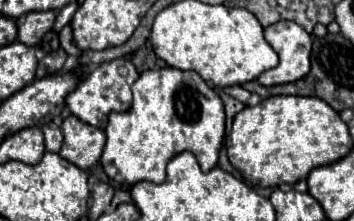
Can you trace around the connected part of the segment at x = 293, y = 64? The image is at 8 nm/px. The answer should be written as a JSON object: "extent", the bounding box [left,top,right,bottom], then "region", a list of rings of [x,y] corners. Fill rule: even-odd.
{"extent":[256,21,312,87],"region":[[[278,21],[264,29],[264,39],[278,53],[280,63],[274,69],[264,71],[256,81],[272,87],[302,79],[310,71],[312,35],[306,33],[294,21]]]}

